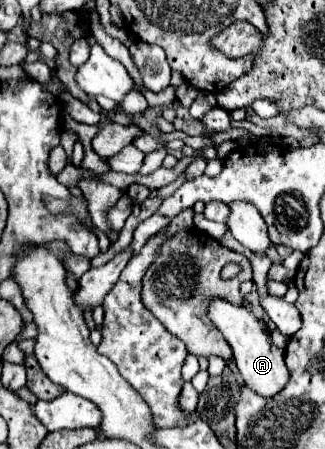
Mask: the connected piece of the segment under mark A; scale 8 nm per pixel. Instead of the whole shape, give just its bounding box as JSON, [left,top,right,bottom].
[207,298,289,396]

